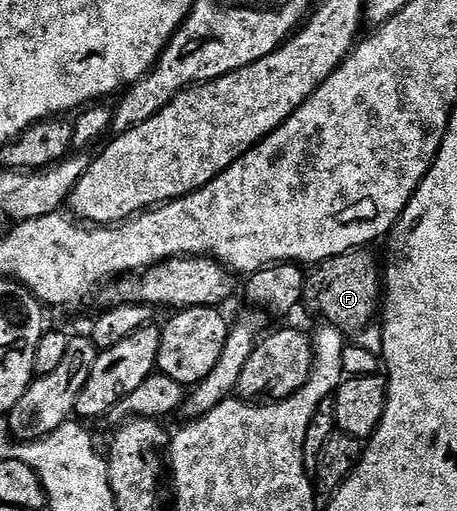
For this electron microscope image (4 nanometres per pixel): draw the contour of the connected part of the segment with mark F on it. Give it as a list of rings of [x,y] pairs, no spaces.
[[[366,248],[343,253],[339,257],[330,257],[318,267],[310,270],[305,281],[305,293],[315,304],[317,312],[323,316],[326,324],[342,329],[344,334],[358,335],[363,328],[376,320],[381,309],[383,278],[381,265]]]

